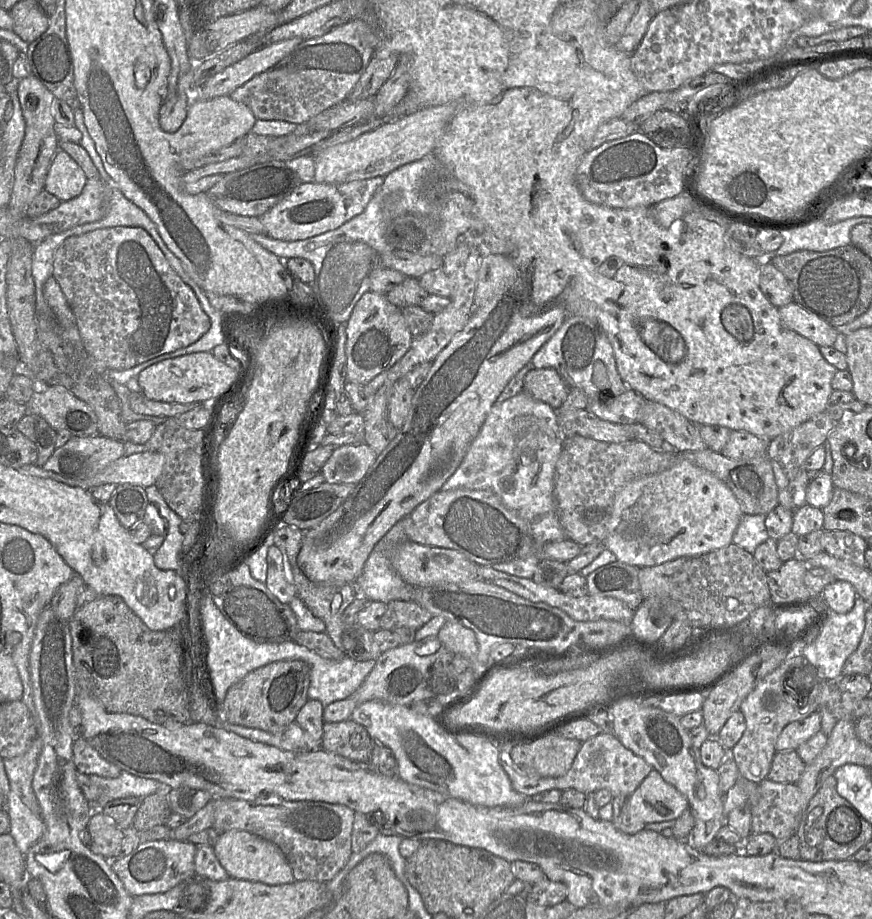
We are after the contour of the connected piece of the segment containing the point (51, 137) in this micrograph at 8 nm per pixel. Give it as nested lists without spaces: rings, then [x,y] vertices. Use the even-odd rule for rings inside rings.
[[[34,75],[18,81],[18,98],[26,127],[16,159],[14,184],[7,208],[13,217],[23,218],[27,216],[29,202],[43,185],[54,155],[60,150],[60,139],[55,130],[56,121],[52,113],[55,96]]]

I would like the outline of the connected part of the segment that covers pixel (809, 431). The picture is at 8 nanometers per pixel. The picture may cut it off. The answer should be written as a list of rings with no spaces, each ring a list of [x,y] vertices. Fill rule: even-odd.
[[[823,412],[769,442],[767,454],[778,488],[779,505],[788,510],[796,511],[807,504],[806,491],[809,479],[808,471],[805,468],[806,460],[816,448],[823,446],[835,424],[836,422],[828,416],[827,412]]]

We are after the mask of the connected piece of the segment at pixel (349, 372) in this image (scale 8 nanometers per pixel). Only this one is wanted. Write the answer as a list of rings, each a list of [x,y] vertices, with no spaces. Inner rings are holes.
[[[367,291],[355,304],[346,326],[346,381],[366,385],[380,373],[391,368],[410,349],[413,336],[400,308],[390,303],[385,295]]]

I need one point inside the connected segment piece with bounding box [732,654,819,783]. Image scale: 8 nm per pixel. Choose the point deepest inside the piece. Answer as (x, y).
(768, 708)

